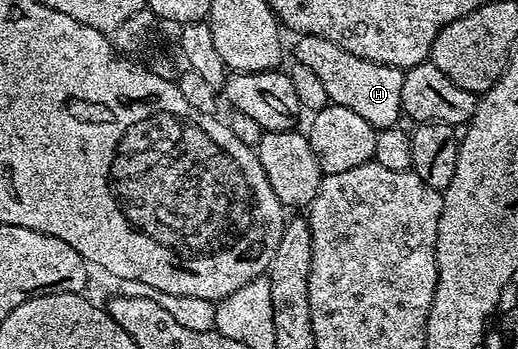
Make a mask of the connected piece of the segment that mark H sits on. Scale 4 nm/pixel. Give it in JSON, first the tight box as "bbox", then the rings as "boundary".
{"bbox":[295,36,405,129],"boundary":[[[300,36],[296,44],[295,63],[308,67],[316,77],[322,81],[329,101],[338,106],[346,106],[346,110],[354,110],[361,118],[366,118],[374,129],[394,128],[401,123],[404,107],[402,106],[402,82],[404,81],[405,69],[394,66],[382,66],[378,62],[370,62],[366,58],[358,58],[350,54],[350,50],[342,50],[334,42],[326,42],[326,38],[317,36]]]}

